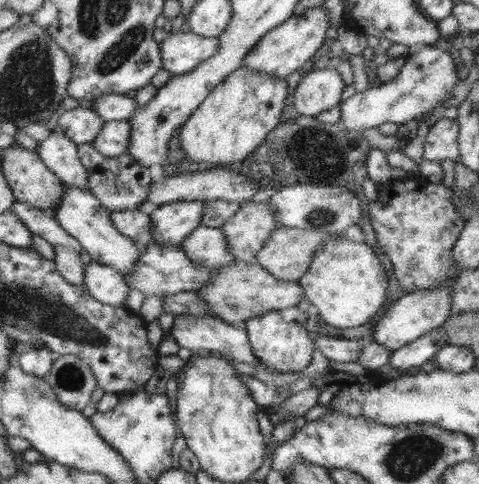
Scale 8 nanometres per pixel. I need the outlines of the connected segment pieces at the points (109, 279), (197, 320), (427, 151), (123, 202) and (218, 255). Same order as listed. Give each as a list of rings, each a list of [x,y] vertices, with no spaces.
[[[98,261],[86,264],[83,289],[102,304],[125,307],[130,286],[125,276]]]
[[[180,314],[174,318],[170,331],[172,331],[172,336],[180,347],[188,348],[188,350],[194,351],[194,353],[206,355],[210,354],[210,351],[218,351],[221,354],[228,355],[237,362],[246,362],[246,364],[250,364],[250,366],[254,366],[256,369],[262,367],[262,361],[254,355],[254,351],[250,347],[248,333],[243,325],[231,325],[220,318],[216,318],[216,316]]]
[[[440,116],[430,131],[424,143],[424,152],[421,159],[442,162],[446,159],[458,162],[459,125],[457,120],[448,120]]]
[[[82,143],[77,145],[78,158],[88,171],[88,190],[100,201],[108,210],[134,210],[148,198],[148,190],[152,184],[150,177],[150,167],[144,167],[134,159],[134,155],[120,154],[120,156],[106,156],[92,143]]]
[[[201,224],[179,246],[186,251],[188,259],[203,268],[216,269],[236,261],[230,253],[226,233],[220,227]]]

